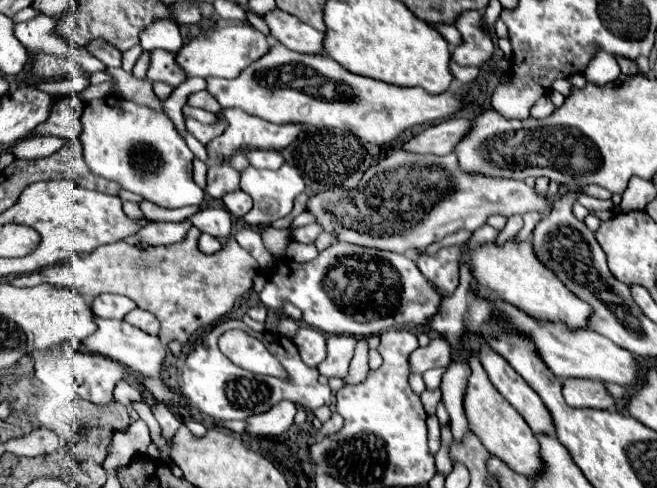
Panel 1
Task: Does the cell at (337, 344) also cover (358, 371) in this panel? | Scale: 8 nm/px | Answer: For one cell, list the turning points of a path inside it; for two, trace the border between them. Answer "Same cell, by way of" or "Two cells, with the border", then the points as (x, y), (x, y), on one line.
Two cells, with the border (344, 379), (349, 375), (349, 366), (352, 362), (352, 359)

